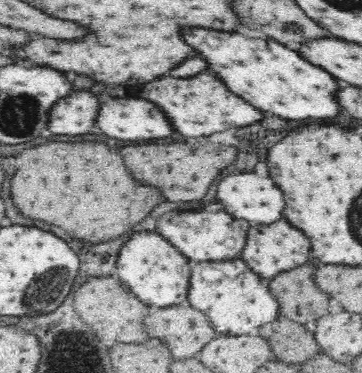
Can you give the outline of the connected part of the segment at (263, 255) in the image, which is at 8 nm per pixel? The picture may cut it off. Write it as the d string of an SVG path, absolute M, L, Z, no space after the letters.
M278 220L268 226L250 228L248 238L246 238L246 246L242 250L244 264L248 268L252 268L254 274L266 276L266 278L270 278L278 272L302 266L304 262L308 262L308 258L310 258L310 242L306 240L306 236L300 230L292 228L286 220Z

